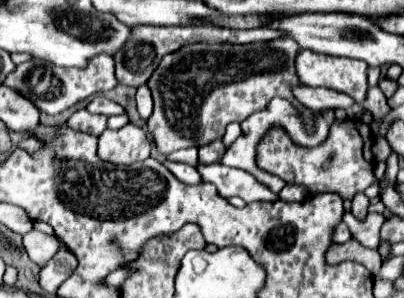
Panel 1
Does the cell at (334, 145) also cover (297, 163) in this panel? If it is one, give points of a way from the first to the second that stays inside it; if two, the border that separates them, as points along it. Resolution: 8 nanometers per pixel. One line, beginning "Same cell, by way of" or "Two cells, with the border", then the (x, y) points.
Same cell, by way of (306, 153), (295, 158)

